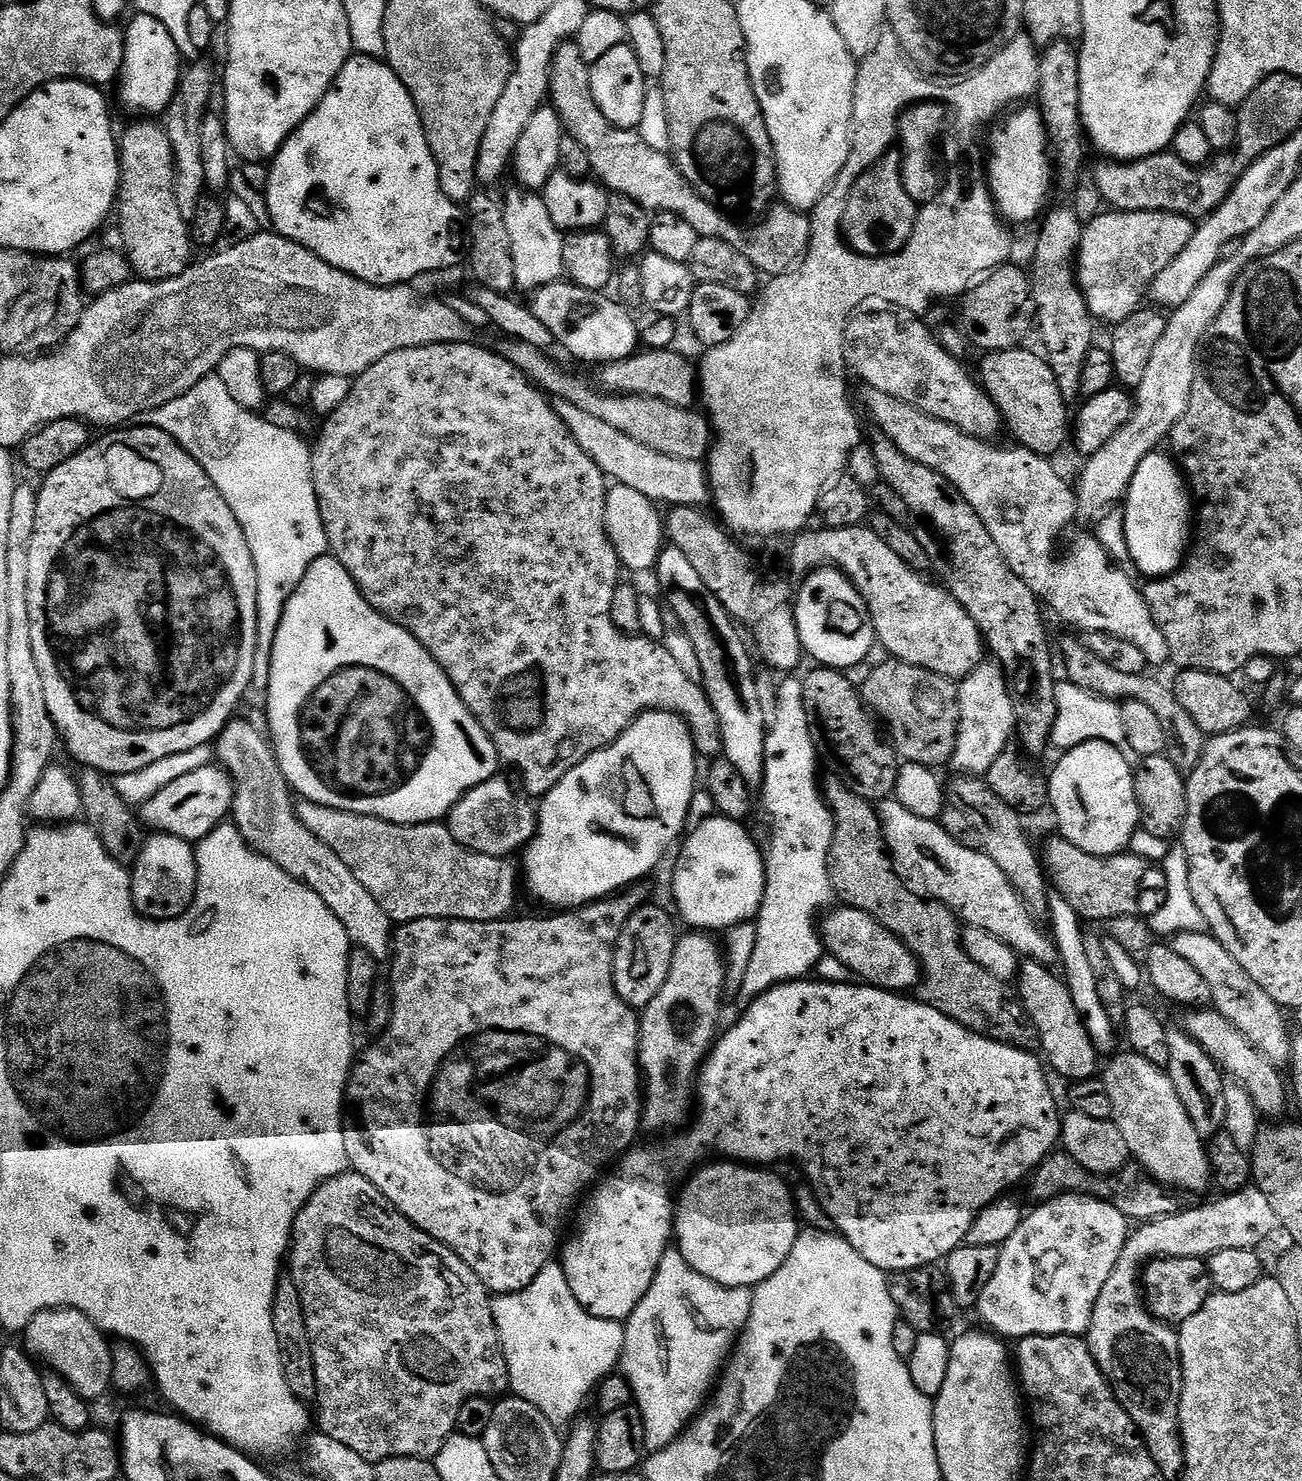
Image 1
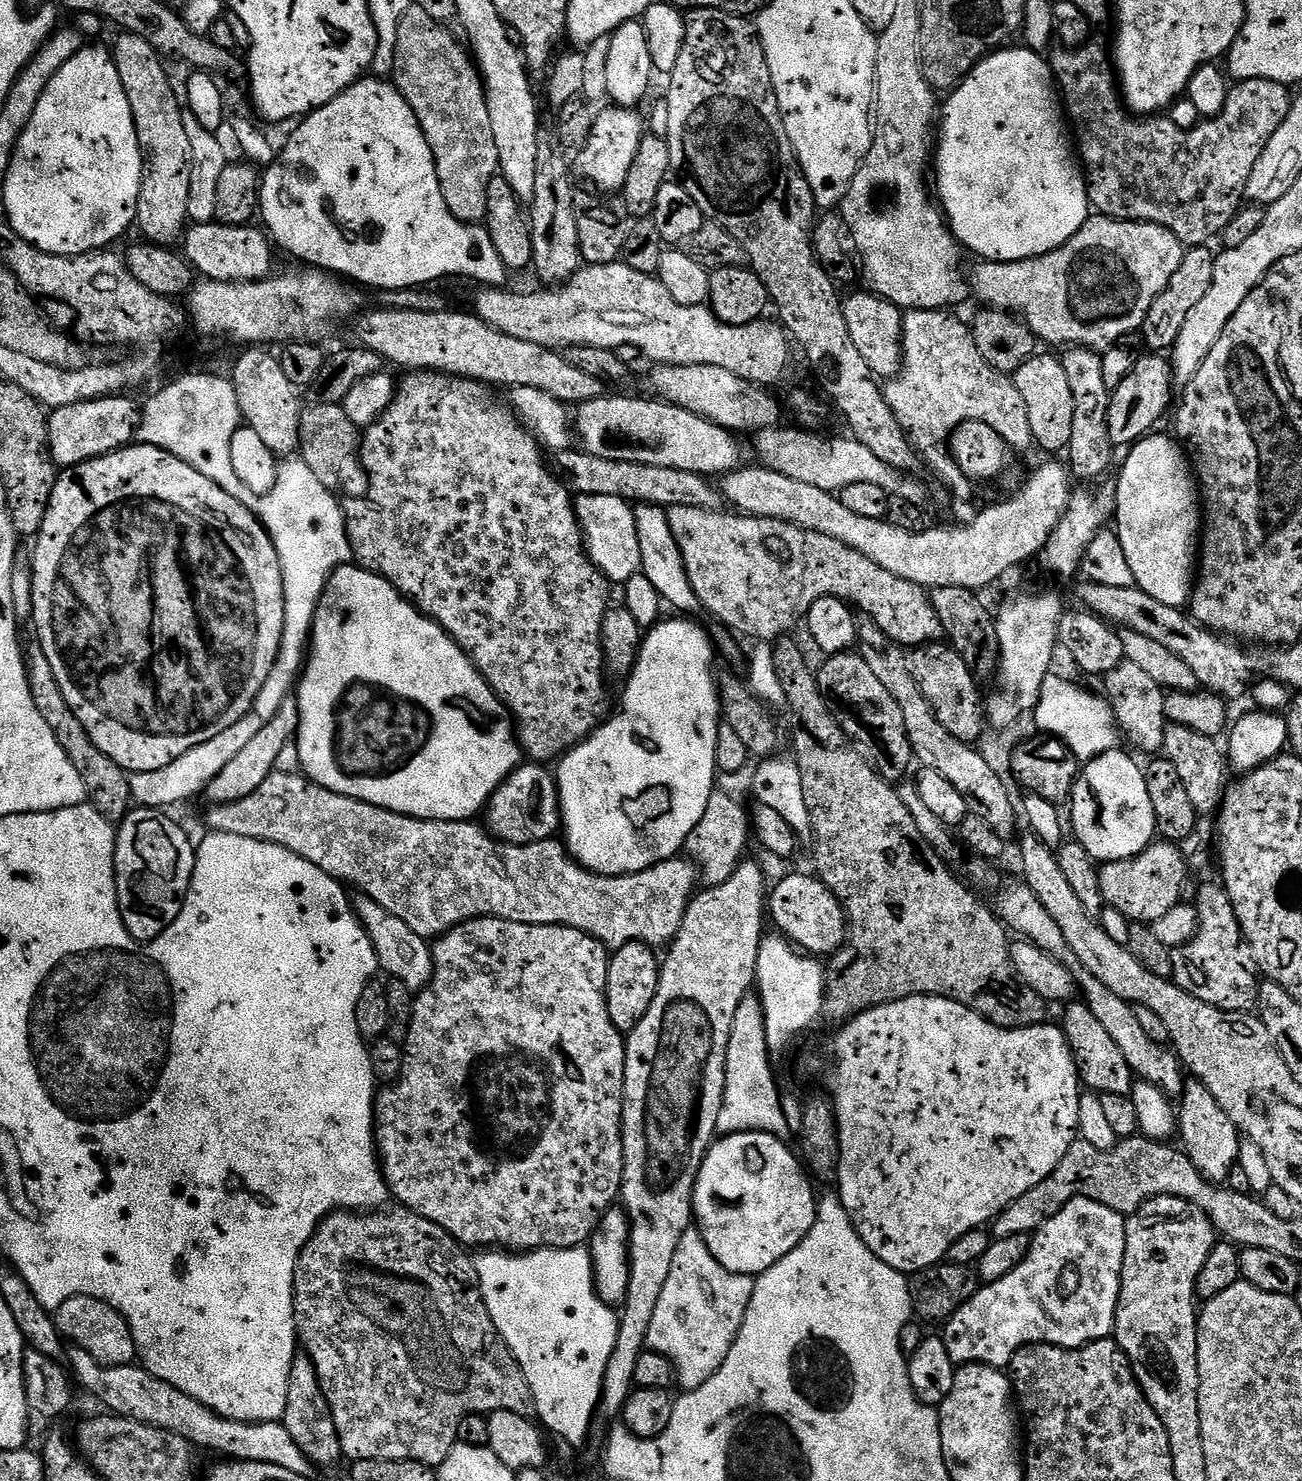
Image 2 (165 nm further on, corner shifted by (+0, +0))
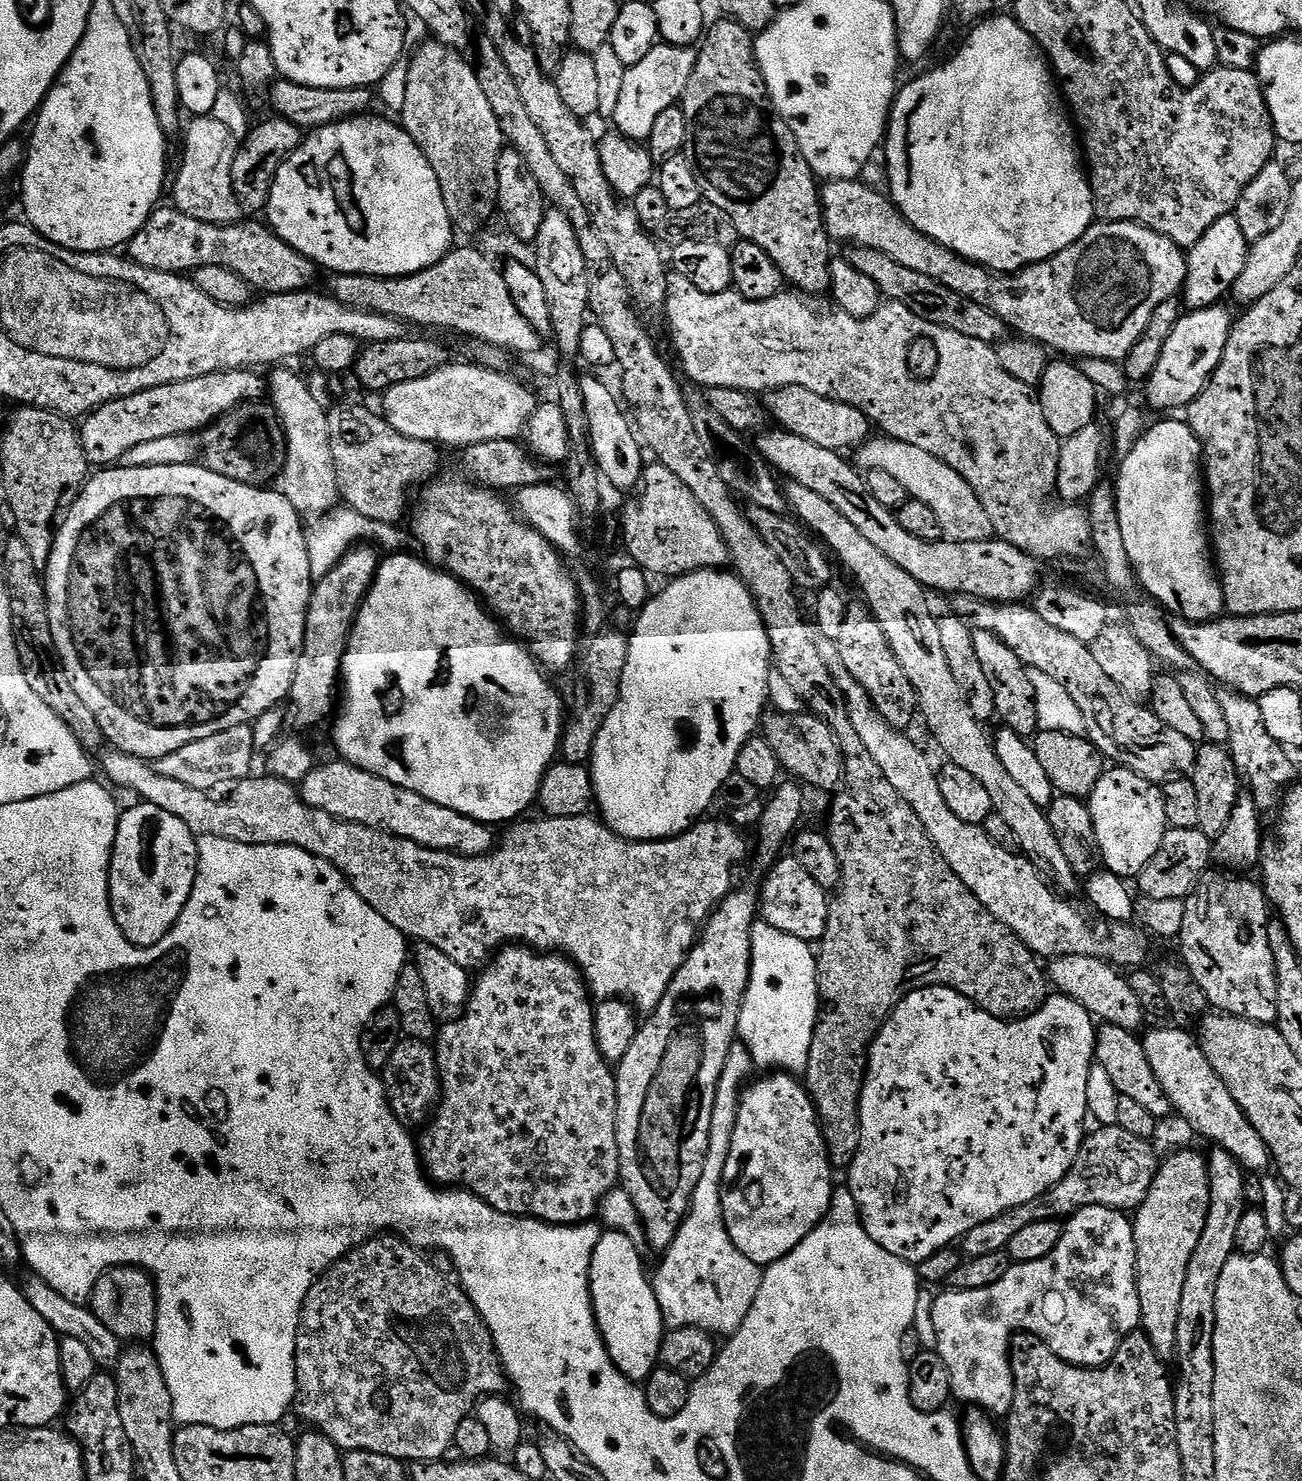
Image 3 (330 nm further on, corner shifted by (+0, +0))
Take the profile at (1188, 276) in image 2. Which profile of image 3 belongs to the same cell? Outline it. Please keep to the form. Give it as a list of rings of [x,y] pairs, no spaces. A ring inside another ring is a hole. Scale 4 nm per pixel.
[[[1235,215],[1218,218],[1218,222],[1214,222],[1214,226],[1210,226],[1210,230],[1202,234],[1202,238],[1198,238],[1194,247],[1187,249],[1188,273],[1182,289],[1183,307],[1195,310],[1219,305],[1223,301],[1220,299],[1227,297],[1236,285],[1236,280],[1248,261],[1249,247],[1250,243],[1239,229]]]

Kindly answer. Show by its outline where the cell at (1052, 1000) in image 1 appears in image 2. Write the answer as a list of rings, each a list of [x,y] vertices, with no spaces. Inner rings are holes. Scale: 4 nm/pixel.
[[[1072,1002],[1065,1008],[1068,1009],[1064,1012],[1062,1027],[1080,1075],[1081,1085],[1096,1094],[1129,1095],[1133,1088],[1134,1074],[1122,1055],[1122,1050],[1118,1050],[1118,1046],[1114,1043],[1114,1038],[1110,1038],[1102,1022],[1098,1022],[1098,1018],[1090,1014],[1087,1004]]]

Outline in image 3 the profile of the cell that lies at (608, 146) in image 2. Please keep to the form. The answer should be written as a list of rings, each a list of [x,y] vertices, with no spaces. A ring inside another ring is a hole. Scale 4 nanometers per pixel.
[[[658,42],[642,62],[627,65],[622,78],[622,94],[610,117],[611,123],[616,123],[615,131],[633,142],[647,141],[658,114],[681,103],[695,65],[696,52],[691,47],[665,42]]]

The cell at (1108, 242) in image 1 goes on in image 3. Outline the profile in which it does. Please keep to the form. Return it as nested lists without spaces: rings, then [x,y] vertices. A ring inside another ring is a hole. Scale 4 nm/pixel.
[[[860,178],[830,180],[823,185],[820,206],[824,209],[824,225],[833,241],[845,240],[848,246],[882,250],[882,254],[894,258],[894,262],[899,262],[901,266],[926,274],[926,278],[934,278],[934,282],[942,282],[942,286],[954,290],[954,294],[962,294],[962,298],[970,298],[970,302],[978,302],[978,306],[986,306],[986,310],[990,310],[990,314],[998,314],[998,318],[1002,318],[1013,333],[1026,340],[1037,340],[1064,358],[1124,361],[1134,342],[1142,338],[1142,330],[1146,330],[1154,310],[1158,310],[1162,302],[1173,299],[1184,287],[1188,273],[1185,249],[1140,224],[1093,223],[1086,234],[1078,238],[1078,242],[1050,259],[1031,264],[1018,272],[1001,274],[975,260],[967,260],[954,249],[942,246],[934,242],[934,238],[919,232],[883,191],[875,192],[862,181]]]

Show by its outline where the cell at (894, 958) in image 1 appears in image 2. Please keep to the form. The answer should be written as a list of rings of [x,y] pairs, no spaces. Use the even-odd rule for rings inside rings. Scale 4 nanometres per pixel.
[[[815,875],[809,876],[784,876],[776,884],[776,889],[771,889],[766,900],[766,908],[770,913],[770,920],[777,924],[779,935],[787,938],[797,949],[811,954],[816,958],[827,958],[844,945],[848,936],[848,918],[844,914],[844,907],[838,898]]]

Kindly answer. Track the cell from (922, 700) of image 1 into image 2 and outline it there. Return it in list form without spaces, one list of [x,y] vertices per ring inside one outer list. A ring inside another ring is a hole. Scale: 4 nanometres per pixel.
[[[937,642],[911,649],[908,665],[938,722],[942,722],[954,738],[975,745],[986,729],[986,700],[982,692],[980,696],[981,685],[951,644]]]

